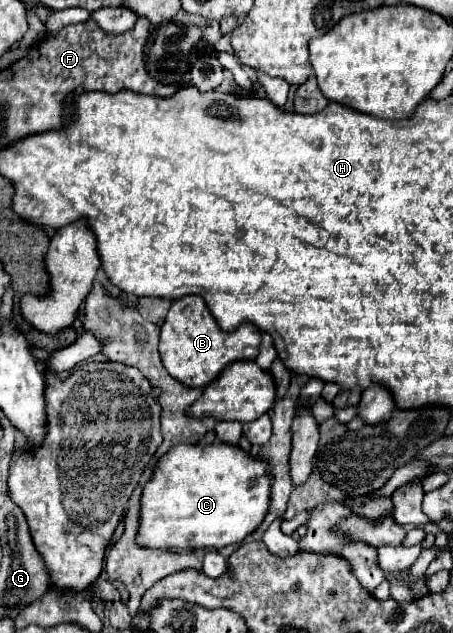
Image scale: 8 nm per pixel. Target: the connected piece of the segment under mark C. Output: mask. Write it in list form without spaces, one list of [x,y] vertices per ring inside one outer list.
[[[221,441],[175,445],[157,461],[153,479],[143,489],[137,543],[143,547],[175,551],[221,549],[241,543],[253,533],[263,523],[265,509],[269,509],[269,473],[265,473],[265,465],[257,461],[257,455],[243,451],[239,445],[225,445]]]

